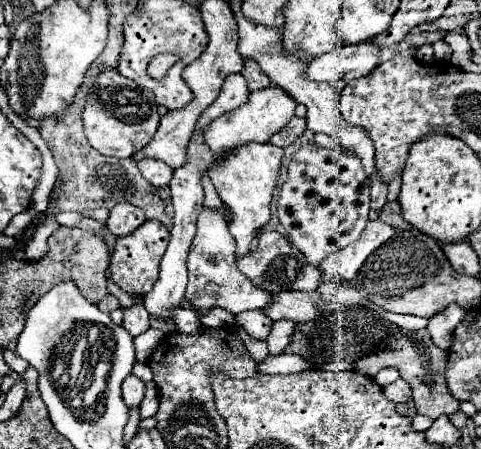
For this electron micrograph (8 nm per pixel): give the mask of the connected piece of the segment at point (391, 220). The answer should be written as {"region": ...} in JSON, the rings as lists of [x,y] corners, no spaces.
{"region":[[[397,201],[385,203],[383,209],[379,211],[379,219],[385,221],[385,223],[389,223],[391,227],[395,227],[395,229],[399,229],[399,231],[407,231],[407,229],[411,227],[411,225],[401,217],[401,207],[399,207]]]}

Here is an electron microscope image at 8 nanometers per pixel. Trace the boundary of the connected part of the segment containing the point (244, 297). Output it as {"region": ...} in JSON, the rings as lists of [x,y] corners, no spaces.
{"region":[[[203,207],[197,219],[197,233],[189,249],[187,257],[189,269],[189,285],[187,285],[187,299],[199,313],[209,313],[215,307],[221,307],[233,315],[251,309],[263,309],[271,303],[271,295],[253,287],[253,283],[237,269],[235,265],[235,239],[229,233],[225,217],[209,207]]]}

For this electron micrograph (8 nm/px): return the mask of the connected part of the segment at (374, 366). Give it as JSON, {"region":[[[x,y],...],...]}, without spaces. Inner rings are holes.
{"region":[[[403,327],[385,331],[385,335],[381,335],[381,339],[373,347],[365,347],[365,363],[351,363],[353,369],[369,377],[375,377],[385,367],[397,369],[413,389],[413,403],[417,413],[429,419],[451,415],[459,409],[459,401],[449,393],[445,383],[445,375],[443,375],[445,365],[447,365],[447,351],[439,349],[431,341],[427,329],[403,329]]]}

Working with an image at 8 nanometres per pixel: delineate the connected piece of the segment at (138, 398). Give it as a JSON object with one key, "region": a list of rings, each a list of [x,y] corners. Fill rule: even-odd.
{"region":[[[129,375],[123,381],[123,401],[127,403],[127,407],[139,407],[139,403],[143,401],[143,393],[145,393],[145,383],[139,377]]]}

